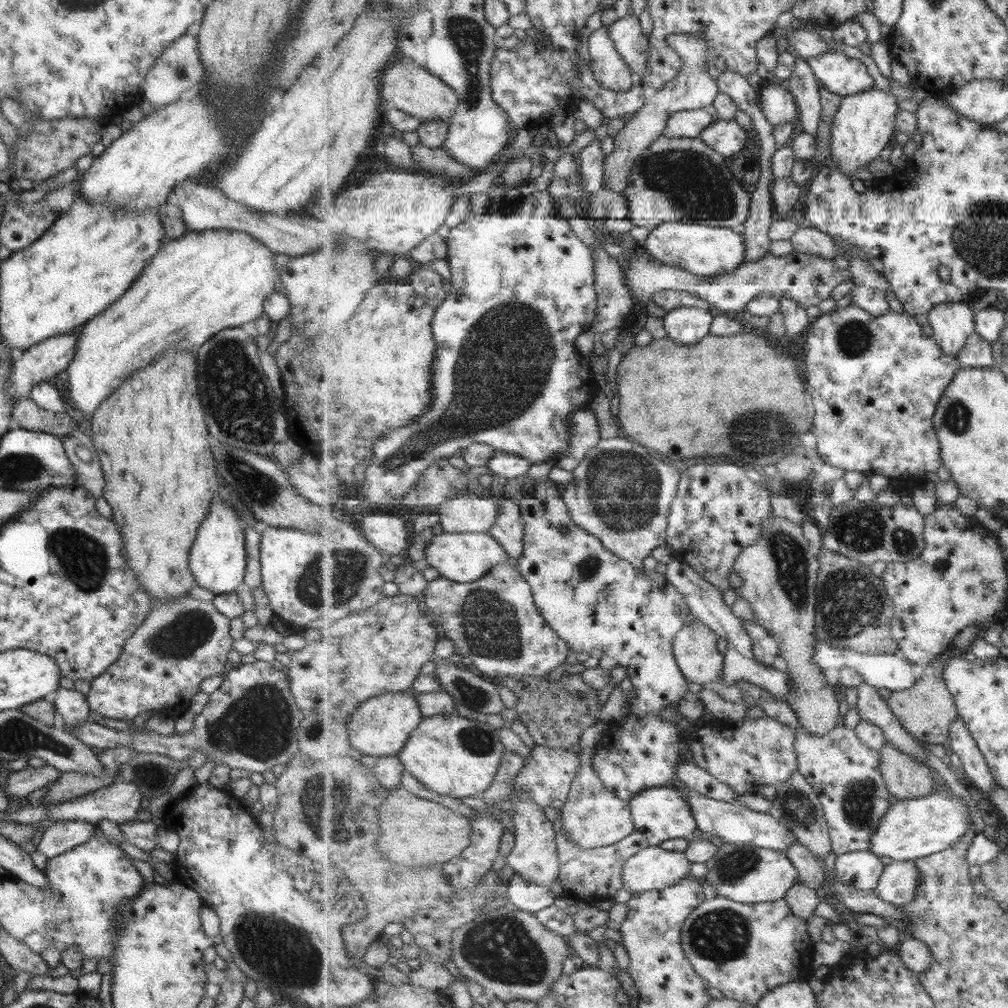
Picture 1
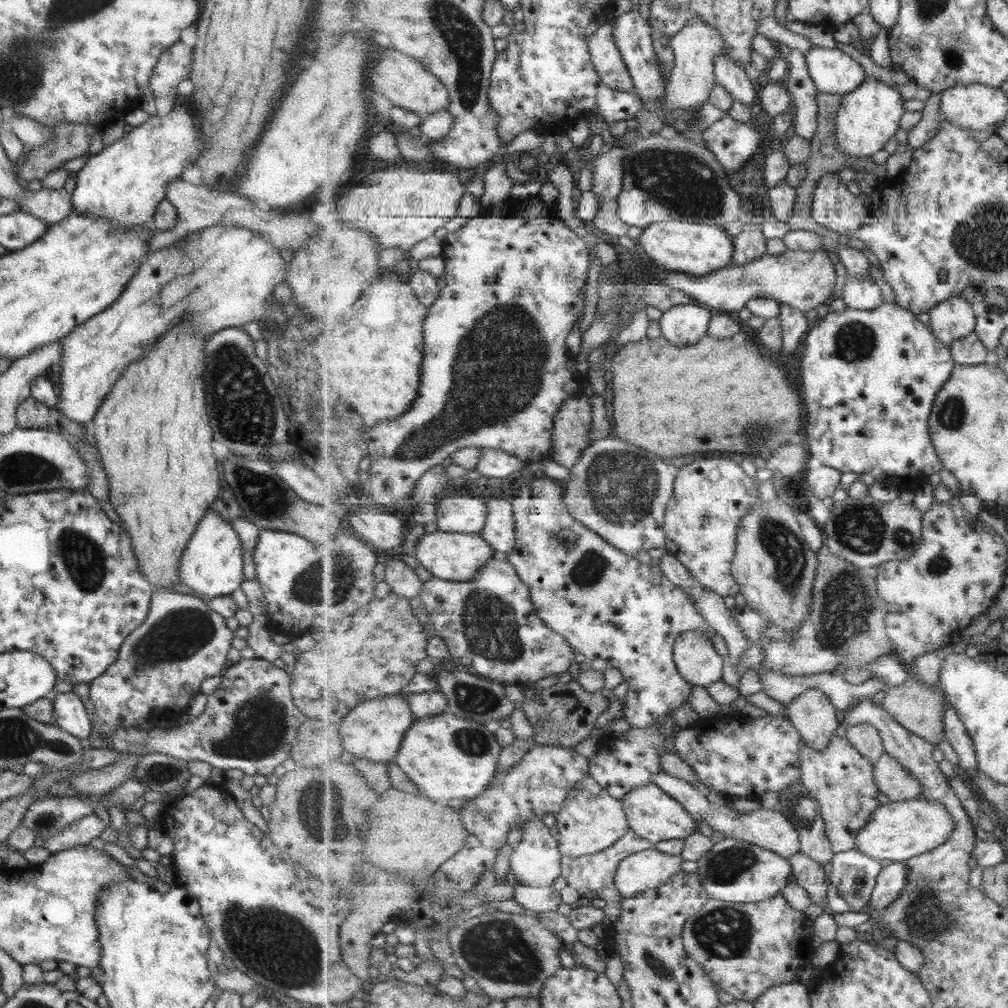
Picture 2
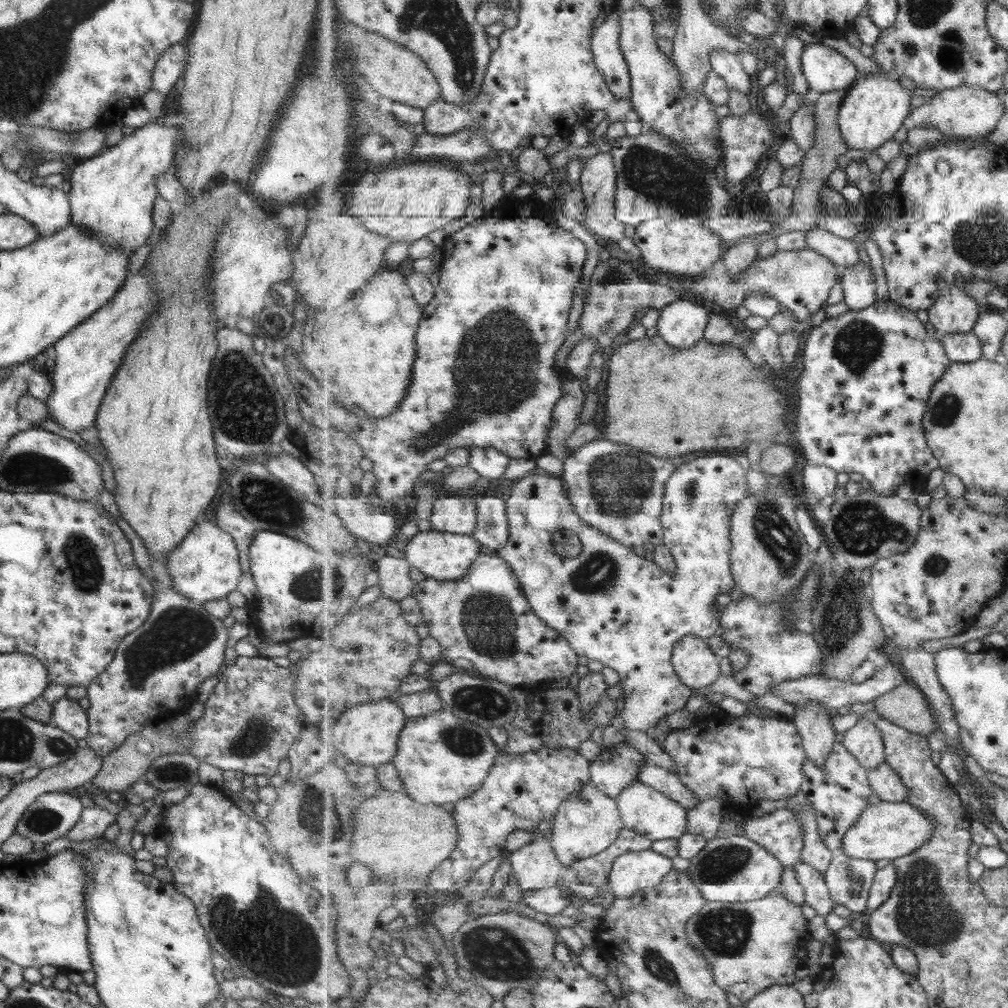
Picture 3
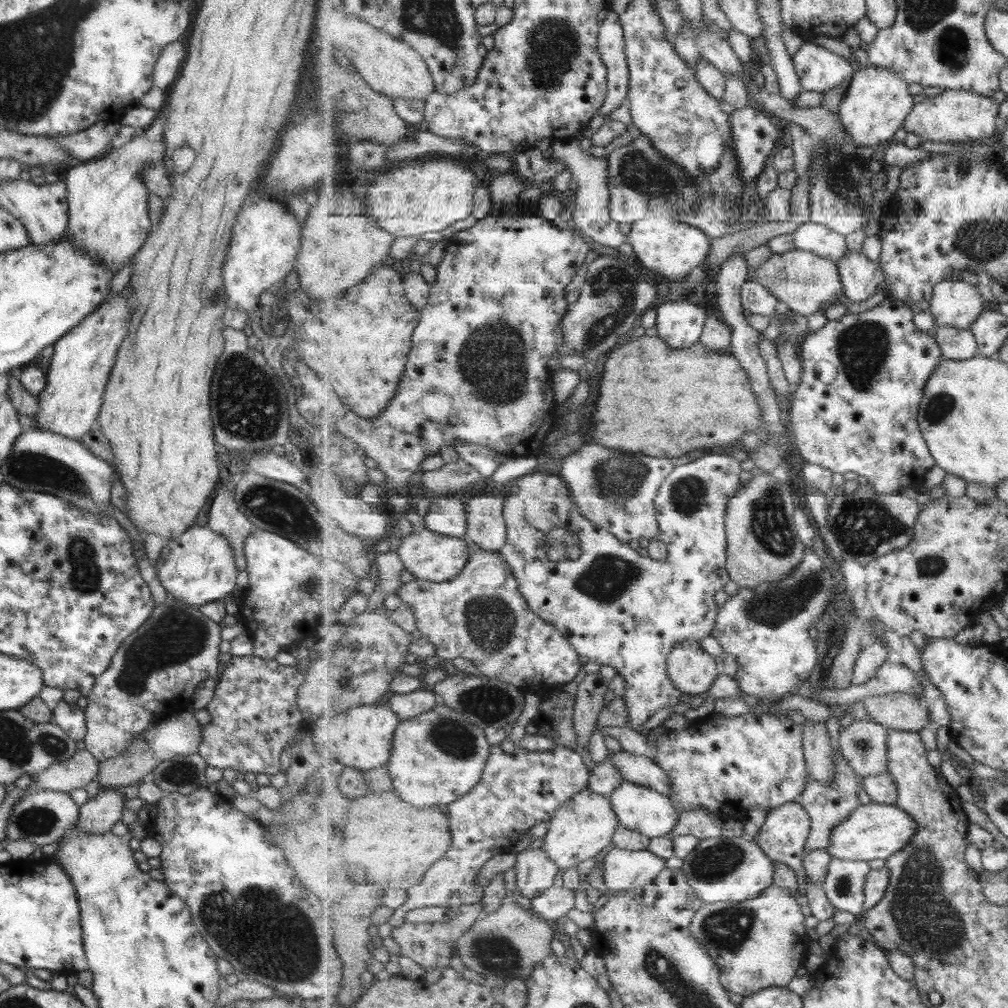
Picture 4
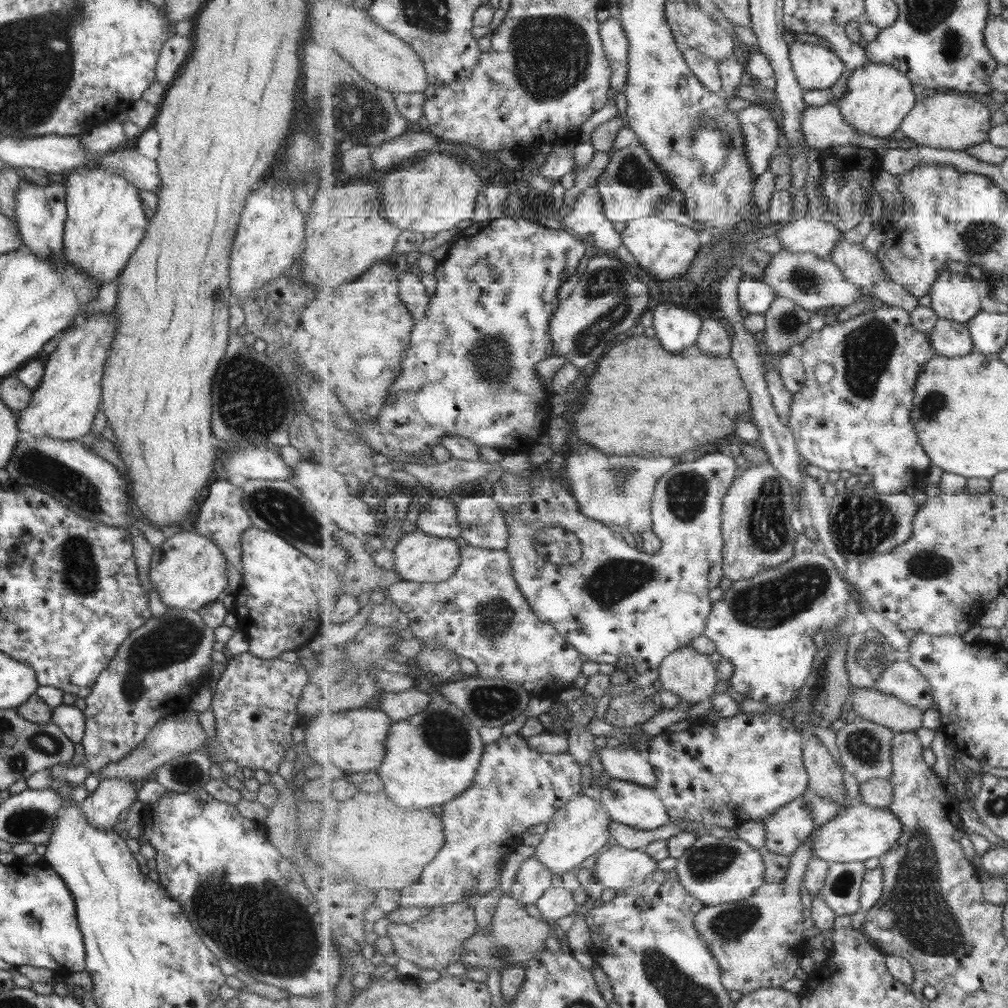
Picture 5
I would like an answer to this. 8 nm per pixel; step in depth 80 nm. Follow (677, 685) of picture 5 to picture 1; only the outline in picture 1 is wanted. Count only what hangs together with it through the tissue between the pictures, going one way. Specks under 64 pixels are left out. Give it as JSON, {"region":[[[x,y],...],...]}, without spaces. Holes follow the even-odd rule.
{"region":[[[699,620],[680,630],[674,640],[677,664],[691,683],[719,680],[724,672],[725,655],[718,647],[718,634]]]}

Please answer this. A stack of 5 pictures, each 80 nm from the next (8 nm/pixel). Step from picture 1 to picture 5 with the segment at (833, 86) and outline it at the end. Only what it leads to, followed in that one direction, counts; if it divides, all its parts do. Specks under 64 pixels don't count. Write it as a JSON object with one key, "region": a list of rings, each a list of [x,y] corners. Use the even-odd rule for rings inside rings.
{"region":[[[793,43],[790,59],[799,84],[804,89],[830,89],[847,68],[835,51],[819,44]]]}

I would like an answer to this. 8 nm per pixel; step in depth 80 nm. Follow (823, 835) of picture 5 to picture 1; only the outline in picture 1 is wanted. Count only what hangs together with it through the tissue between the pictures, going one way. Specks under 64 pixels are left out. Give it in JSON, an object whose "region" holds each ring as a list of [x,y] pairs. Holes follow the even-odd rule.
{"region":[[[933,792],[930,795],[914,799],[898,799],[898,802],[889,808],[886,816],[881,820],[881,826],[877,828],[875,836],[871,838],[871,853],[879,857],[888,857],[892,861],[913,861],[945,852],[947,848],[953,848],[969,830],[973,828],[973,820],[969,816],[969,808],[960,797],[945,796],[942,792]]]}

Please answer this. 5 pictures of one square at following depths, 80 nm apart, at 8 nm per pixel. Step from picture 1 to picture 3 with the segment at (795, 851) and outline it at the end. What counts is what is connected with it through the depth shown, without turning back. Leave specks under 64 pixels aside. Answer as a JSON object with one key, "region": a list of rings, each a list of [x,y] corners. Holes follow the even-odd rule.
{"region":[[[803,860],[799,862],[799,865],[795,865],[794,869],[797,880],[805,890],[807,905],[813,908],[817,915],[827,916],[834,912],[834,901],[831,899],[824,874]]]}

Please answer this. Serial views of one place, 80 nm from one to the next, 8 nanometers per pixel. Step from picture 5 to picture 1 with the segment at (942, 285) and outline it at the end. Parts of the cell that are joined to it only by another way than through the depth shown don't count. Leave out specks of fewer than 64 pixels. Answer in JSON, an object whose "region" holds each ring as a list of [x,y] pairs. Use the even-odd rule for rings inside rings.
{"region":[[[941,303],[927,315],[933,330],[932,338],[947,356],[958,359],[959,352],[976,332],[976,313],[971,309],[971,303]]]}

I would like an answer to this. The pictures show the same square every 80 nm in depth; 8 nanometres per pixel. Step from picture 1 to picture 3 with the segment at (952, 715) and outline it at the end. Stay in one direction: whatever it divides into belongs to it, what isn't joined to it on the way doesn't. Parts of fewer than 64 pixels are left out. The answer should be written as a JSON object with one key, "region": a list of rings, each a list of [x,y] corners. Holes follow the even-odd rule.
{"region":[[[912,681],[903,682],[874,700],[874,710],[910,733],[927,735],[938,728],[926,694]]]}

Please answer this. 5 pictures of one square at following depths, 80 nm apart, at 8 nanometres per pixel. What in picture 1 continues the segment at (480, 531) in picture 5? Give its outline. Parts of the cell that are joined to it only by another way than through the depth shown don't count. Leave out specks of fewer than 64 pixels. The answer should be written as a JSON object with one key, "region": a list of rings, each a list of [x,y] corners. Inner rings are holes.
{"region":[[[498,493],[491,498],[498,502],[500,513],[489,533],[502,543],[508,556],[512,556],[515,560],[520,559],[524,549],[524,522],[520,504],[504,499]]]}

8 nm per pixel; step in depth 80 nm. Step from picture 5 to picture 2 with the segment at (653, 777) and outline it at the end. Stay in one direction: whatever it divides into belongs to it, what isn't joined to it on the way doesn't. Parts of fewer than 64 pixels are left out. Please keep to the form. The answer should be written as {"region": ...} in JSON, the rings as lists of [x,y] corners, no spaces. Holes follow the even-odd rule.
{"region":[[[661,771],[655,779],[652,780],[657,786],[660,786],[672,796],[675,800],[680,801],[690,813],[696,824],[707,824],[713,828],[713,832],[723,834],[725,839],[735,839],[751,844],[761,846],[771,850],[787,860],[796,853],[800,853],[799,832],[792,827],[791,822],[774,809],[754,809],[748,814],[739,814],[735,811],[729,802],[726,804],[714,804],[707,796],[700,793],[700,790],[686,780],[671,776],[667,771]]]}

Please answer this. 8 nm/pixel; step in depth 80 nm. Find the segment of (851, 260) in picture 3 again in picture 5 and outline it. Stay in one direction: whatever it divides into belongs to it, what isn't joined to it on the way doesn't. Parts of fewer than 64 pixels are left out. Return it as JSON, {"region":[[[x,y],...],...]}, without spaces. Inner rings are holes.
{"region":[[[811,214],[788,221],[776,235],[787,252],[811,252],[825,258],[834,253],[843,239],[843,232],[835,225],[815,220]]]}

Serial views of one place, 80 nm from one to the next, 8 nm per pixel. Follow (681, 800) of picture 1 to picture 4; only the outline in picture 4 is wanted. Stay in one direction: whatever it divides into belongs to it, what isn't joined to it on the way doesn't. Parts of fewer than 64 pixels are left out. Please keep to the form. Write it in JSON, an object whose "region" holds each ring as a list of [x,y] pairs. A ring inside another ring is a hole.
{"region":[[[625,780],[610,796],[610,800],[623,826],[651,838],[673,836],[674,830],[679,826],[682,819],[680,809],[676,808],[669,796],[657,789],[635,782]]]}

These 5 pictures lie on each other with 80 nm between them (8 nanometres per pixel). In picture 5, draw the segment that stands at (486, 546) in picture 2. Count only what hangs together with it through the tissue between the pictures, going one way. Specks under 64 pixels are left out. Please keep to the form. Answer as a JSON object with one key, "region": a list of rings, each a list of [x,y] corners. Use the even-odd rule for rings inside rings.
{"region":[[[418,529],[411,530],[403,534],[393,550],[395,553],[394,570],[405,580],[440,583],[449,580],[460,567],[461,549],[453,538],[441,538]]]}

